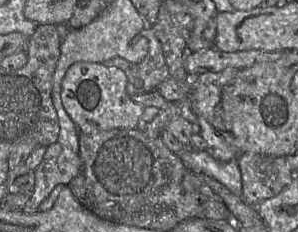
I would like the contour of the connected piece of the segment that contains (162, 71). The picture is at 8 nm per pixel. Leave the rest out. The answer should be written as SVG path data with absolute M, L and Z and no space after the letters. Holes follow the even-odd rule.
M151 27L143 29L140 36L149 41L149 51L143 61L133 63L124 58L115 57L103 64L107 67L117 67L125 72L128 79L127 91L133 101L143 107L162 109L168 102L157 88L170 77L162 45ZM138 90L143 92L137 93Z

